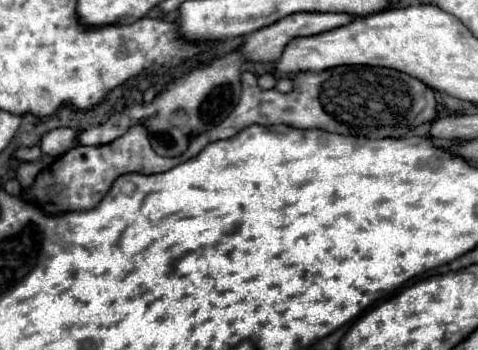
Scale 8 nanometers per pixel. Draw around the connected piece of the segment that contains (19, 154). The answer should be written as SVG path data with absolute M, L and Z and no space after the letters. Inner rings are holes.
M39 146L19 148L19 150L13 152L13 158L17 158L17 160L35 160L35 158L41 158L41 148Z

